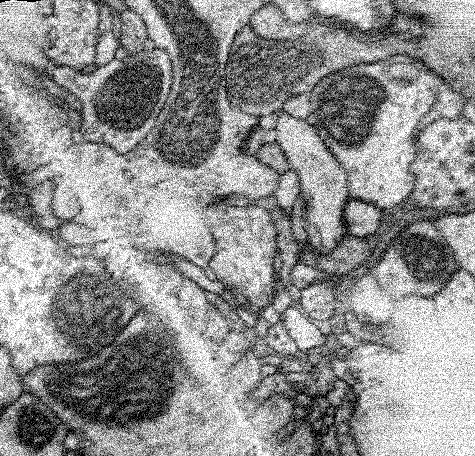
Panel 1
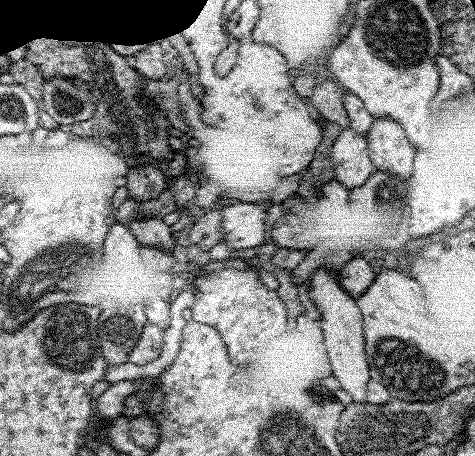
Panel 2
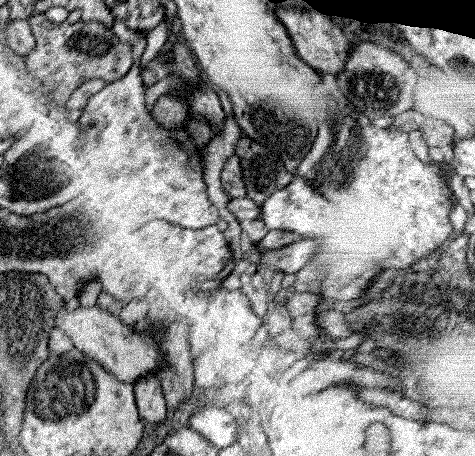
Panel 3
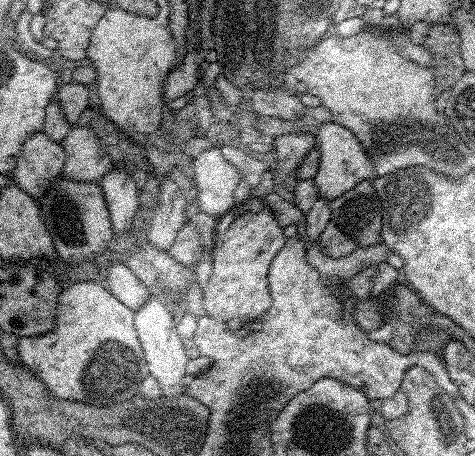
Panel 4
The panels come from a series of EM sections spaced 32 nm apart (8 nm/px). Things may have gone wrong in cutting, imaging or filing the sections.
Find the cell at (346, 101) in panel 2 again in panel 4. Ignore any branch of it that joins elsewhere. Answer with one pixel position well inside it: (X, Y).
(57, 129)

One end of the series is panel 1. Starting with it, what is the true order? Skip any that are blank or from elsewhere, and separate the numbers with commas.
1, 2, 3, 4

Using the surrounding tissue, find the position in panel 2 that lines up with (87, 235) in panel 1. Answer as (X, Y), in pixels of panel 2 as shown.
(115, 394)

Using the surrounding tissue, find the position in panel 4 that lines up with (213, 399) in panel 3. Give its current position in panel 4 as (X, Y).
(143, 209)

